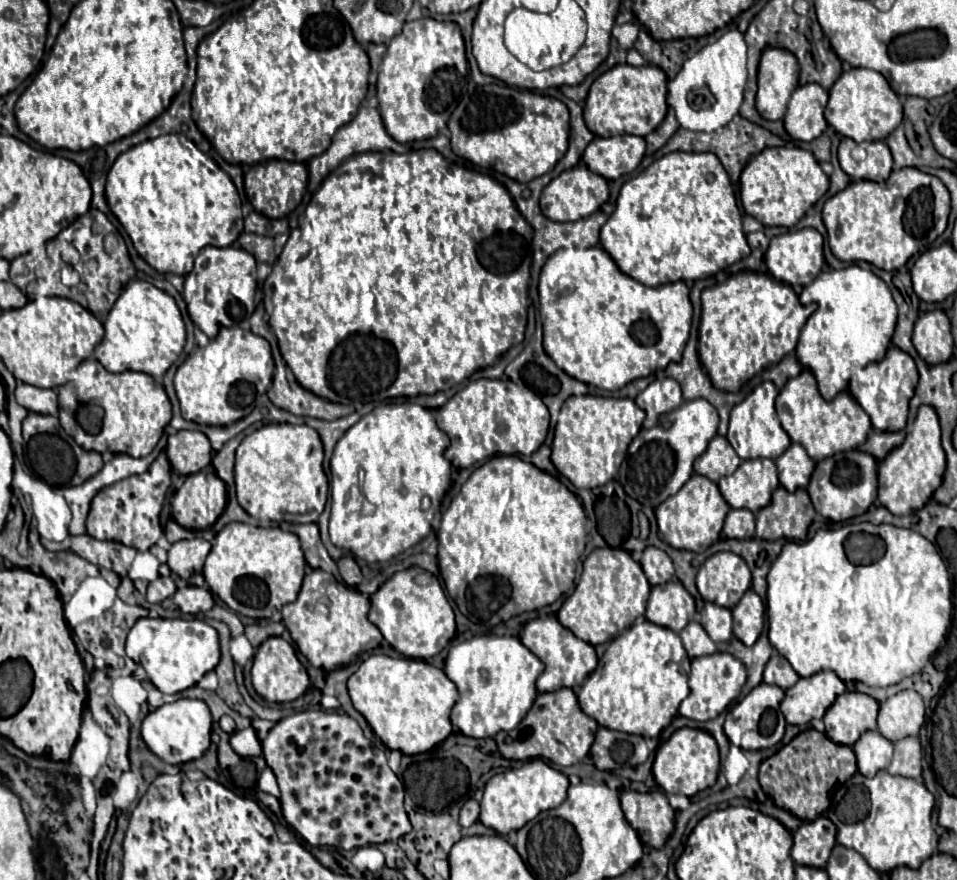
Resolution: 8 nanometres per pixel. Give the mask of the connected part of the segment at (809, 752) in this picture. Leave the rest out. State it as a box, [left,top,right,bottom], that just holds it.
[758,716,856,820]

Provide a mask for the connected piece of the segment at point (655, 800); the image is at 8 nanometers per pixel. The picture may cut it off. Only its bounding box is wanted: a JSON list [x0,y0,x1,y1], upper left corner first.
[620,792,674,848]

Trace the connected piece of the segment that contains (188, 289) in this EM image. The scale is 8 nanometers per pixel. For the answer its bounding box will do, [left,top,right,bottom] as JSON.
[182,246,256,338]

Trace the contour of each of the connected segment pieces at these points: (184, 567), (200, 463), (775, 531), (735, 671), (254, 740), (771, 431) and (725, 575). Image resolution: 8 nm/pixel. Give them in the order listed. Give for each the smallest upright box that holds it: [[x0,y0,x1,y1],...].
[[168,538,210,580],[166,430,212,476],[756,486,816,540],[680,652,746,722],[230,726,262,758],[728,382,790,460],[696,552,752,608]]

